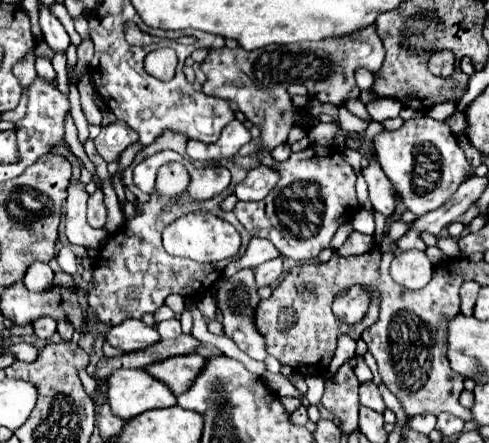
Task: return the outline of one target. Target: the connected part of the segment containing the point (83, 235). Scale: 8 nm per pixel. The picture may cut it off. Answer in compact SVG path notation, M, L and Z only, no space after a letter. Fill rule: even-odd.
M73 182L69 186L69 196L65 202L65 238L69 244L85 244L89 248L99 250L101 244L107 242L107 230L95 230L85 220L87 206L87 190L81 182Z

